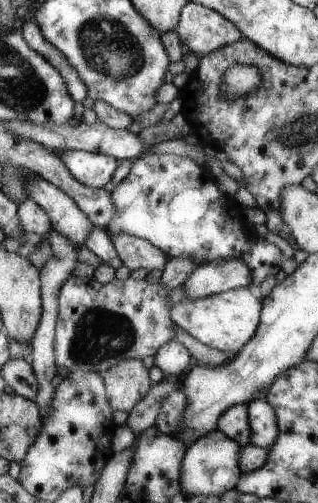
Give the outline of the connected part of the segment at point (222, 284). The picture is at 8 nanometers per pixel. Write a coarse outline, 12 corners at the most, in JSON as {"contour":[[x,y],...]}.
{"contour":[[244,261],[199,265],[182,285],[187,301],[251,288]]}

